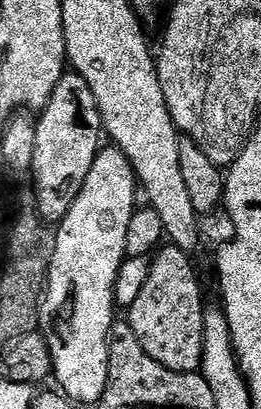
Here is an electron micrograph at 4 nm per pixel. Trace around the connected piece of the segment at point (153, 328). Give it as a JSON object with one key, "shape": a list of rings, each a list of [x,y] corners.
{"shape":[[[163,246],[154,253],[149,279],[137,302],[129,309],[129,323],[137,342],[153,358],[174,372],[199,372],[203,357],[203,288],[191,265],[192,257],[174,246]]]}

